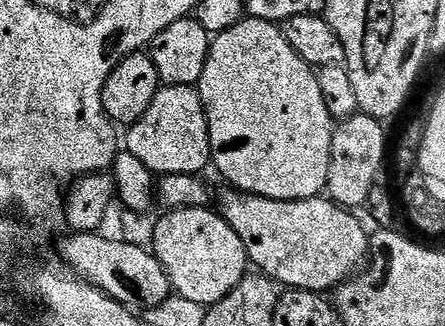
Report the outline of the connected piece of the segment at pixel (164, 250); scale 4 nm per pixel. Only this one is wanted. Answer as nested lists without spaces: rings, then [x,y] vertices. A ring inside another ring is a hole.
[[[183,208],[162,213],[157,218],[151,249],[159,264],[163,264],[175,294],[206,308],[222,302],[251,270],[239,232],[213,208]]]

